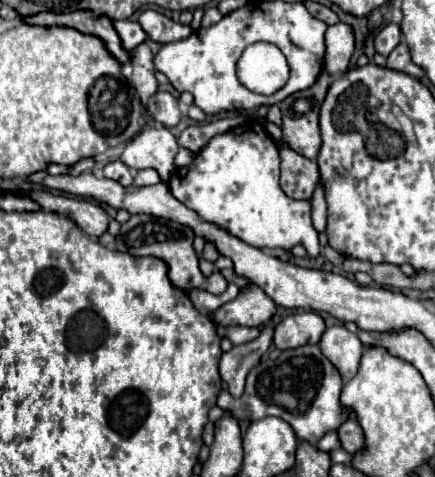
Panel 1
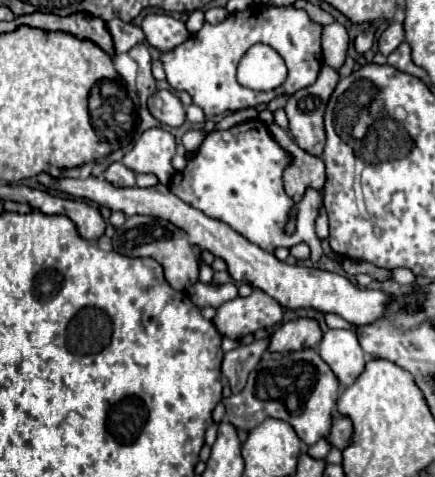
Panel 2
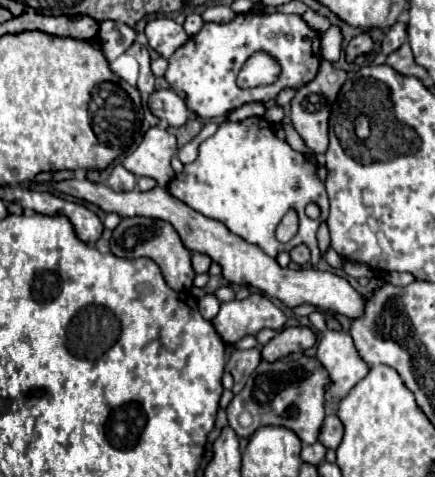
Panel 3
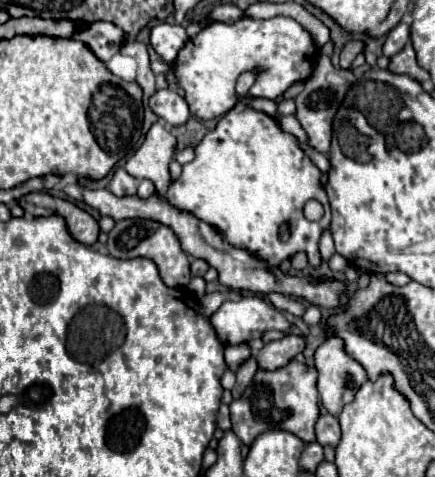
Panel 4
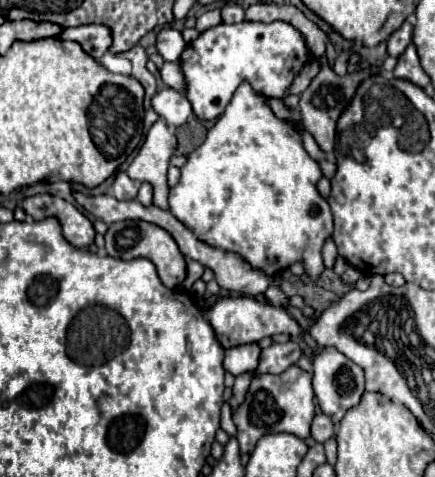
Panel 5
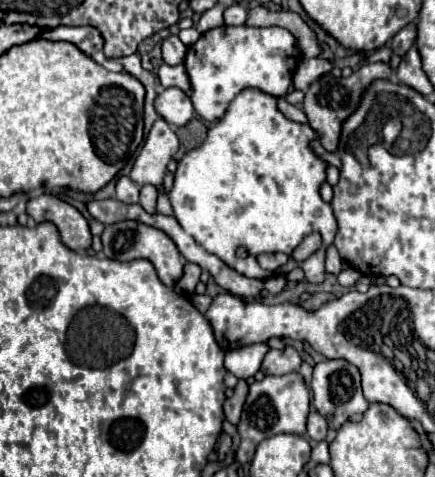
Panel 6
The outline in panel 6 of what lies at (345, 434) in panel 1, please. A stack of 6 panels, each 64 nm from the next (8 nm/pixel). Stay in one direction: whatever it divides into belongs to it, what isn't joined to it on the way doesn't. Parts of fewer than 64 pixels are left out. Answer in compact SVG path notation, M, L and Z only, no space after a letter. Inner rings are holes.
M312 410L310 416L308 416L308 432L306 432L306 436L320 442L320 440L326 438L326 432L328 432L328 424L326 424L324 416L320 416L318 412Z

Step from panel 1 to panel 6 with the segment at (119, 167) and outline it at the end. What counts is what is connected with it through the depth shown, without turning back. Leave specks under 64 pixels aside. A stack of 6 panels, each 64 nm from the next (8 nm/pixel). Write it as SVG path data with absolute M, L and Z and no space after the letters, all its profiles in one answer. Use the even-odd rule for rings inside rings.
M120 176L116 182L116 200L126 204L136 204L140 196L140 186L134 184L128 176Z

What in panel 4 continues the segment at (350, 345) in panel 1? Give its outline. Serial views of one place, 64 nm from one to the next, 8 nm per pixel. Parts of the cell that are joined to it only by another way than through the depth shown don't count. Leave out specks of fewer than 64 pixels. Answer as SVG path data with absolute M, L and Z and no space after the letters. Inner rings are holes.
M328 336L316 350L316 368L320 372L318 376L318 392L320 392L320 400L326 406L326 410L334 416L338 416L342 412L342 406L352 402L356 390L362 386L362 382L368 380L368 374L364 372L364 366L356 360L352 360L352 356L348 356L348 352L344 352L344 340L340 340L340 336Z

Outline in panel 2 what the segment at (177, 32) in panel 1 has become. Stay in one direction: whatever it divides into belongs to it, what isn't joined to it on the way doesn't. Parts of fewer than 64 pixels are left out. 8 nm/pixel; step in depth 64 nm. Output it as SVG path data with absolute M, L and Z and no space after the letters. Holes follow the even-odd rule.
M146 14L140 28L144 30L148 44L158 48L160 52L176 48L190 36L190 32L186 30L186 24L180 20L174 20L168 14Z

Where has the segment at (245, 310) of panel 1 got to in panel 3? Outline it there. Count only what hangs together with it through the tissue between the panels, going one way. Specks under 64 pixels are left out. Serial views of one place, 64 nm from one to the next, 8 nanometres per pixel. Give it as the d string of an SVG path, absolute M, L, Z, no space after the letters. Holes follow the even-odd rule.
M254 292L246 300L232 300L232 302L220 304L220 312L212 320L212 324L224 342L236 342L248 334L258 334L262 328L282 330L284 328L284 312L270 298L262 296L260 292Z

